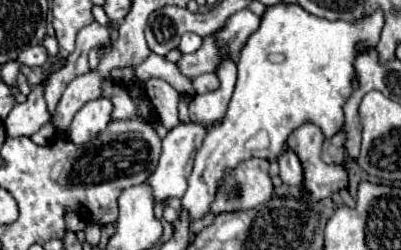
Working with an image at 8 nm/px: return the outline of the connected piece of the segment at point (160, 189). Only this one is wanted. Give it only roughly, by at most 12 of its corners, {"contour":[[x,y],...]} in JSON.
{"contour":[[179,124],[163,140],[147,184],[155,202],[181,198],[205,138]]}

